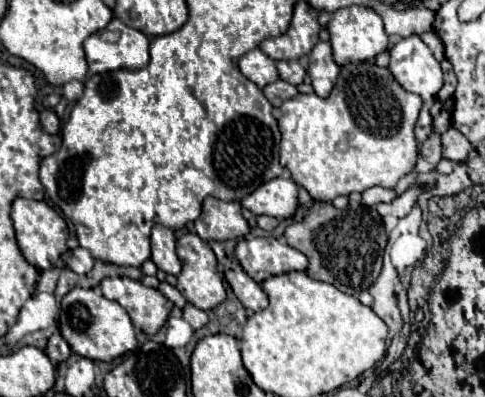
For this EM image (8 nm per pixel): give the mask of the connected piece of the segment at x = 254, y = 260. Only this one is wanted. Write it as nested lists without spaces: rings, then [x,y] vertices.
[[[273,236],[237,242],[235,256],[241,268],[259,284],[277,274],[285,274],[291,270],[307,270],[305,254],[285,242],[279,242]]]

